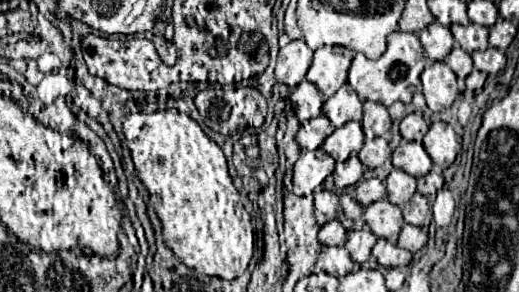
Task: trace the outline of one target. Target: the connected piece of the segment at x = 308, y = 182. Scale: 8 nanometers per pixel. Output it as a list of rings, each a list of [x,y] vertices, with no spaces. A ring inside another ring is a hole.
[[[322,149],[302,151],[294,165],[294,193],[312,195],[312,191],[322,185],[322,181],[334,171],[334,159]]]

